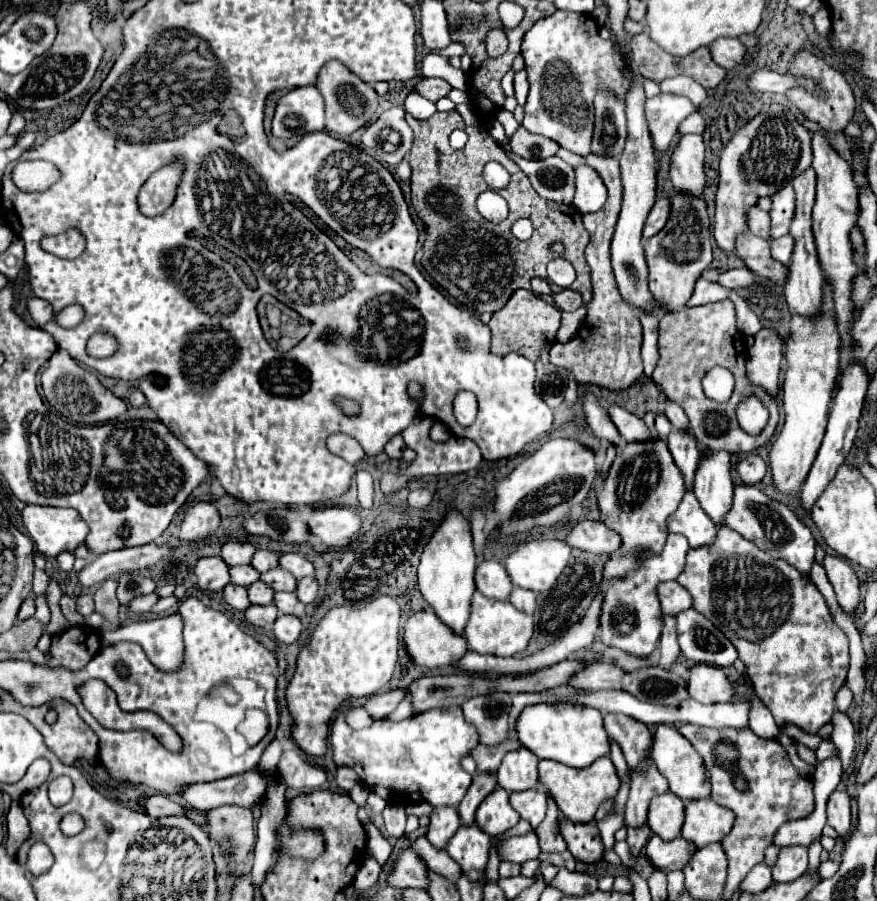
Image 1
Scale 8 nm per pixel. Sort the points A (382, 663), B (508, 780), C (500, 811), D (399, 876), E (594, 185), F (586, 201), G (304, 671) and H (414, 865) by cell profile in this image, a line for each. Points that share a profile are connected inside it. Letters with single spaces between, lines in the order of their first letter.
A G
B
C
D H
E F

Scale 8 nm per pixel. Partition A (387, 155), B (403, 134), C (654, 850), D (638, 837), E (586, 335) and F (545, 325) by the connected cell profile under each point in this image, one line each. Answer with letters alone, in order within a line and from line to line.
A B
C
D
E
F

